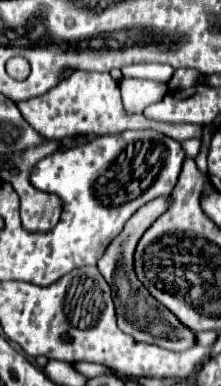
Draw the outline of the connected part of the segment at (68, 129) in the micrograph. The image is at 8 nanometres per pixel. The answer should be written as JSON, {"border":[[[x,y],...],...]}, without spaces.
{"border":[[[77,71],[69,79],[55,85],[55,89],[49,89],[45,95],[21,101],[17,103],[17,107],[25,117],[25,121],[35,131],[51,139],[65,139],[75,135],[113,135],[127,129],[155,129],[159,133],[163,131],[167,137],[173,137],[175,141],[203,137],[201,125],[161,123],[148,120],[143,114],[125,113],[121,105],[119,85],[111,79],[109,73],[97,73],[97,71]]]}

